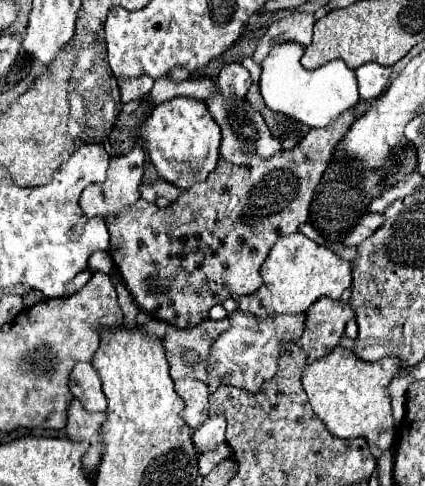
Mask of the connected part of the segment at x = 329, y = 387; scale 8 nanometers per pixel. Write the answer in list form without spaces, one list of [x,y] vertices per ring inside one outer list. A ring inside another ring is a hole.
[[[334,348],[328,356],[308,364],[302,374],[302,386],[314,414],[326,424],[328,432],[336,438],[364,438],[370,452],[378,458],[384,450],[392,448],[396,428],[392,420],[390,398],[386,386],[400,372],[400,360],[382,358],[378,362],[364,362],[348,348]]]

